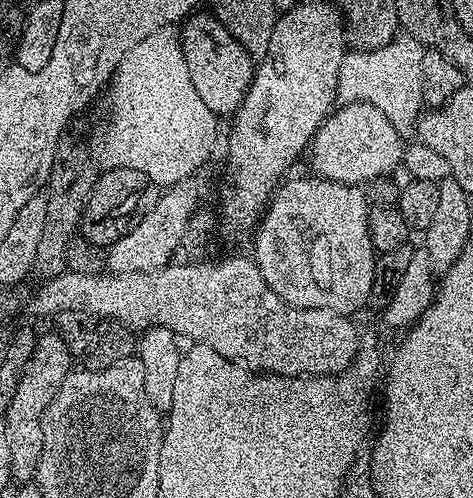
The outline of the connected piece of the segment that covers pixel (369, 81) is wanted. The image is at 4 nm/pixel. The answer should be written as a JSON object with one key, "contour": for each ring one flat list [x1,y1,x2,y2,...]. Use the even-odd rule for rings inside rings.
{"contour":[[395,35,387,45,379,49,350,51,340,63,337,100,342,103,363,101,380,111,396,127,399,135,411,132,420,110,423,108,420,91,420,59,424,46,415,37]]}

